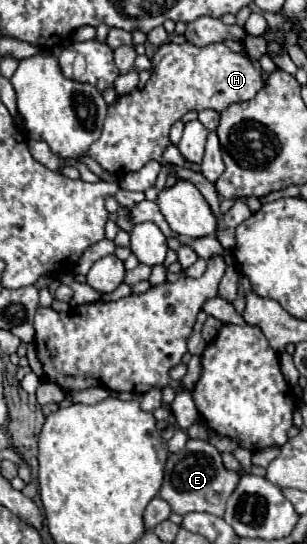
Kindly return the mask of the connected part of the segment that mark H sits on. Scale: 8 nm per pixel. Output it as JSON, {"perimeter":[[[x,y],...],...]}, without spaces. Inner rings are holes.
{"perimeter":[[[188,41],[182,43],[182,45],[164,43],[164,45],[158,47],[156,55],[152,57],[152,73],[150,73],[148,85],[142,91],[134,89],[130,95],[118,97],[118,101],[108,107],[108,117],[104,121],[104,131],[102,131],[100,139],[90,145],[88,155],[100,167],[104,167],[106,171],[114,173],[116,177],[122,177],[128,171],[138,171],[148,161],[152,161],[152,159],[160,161],[162,159],[164,149],[170,145],[170,139],[168,139],[170,127],[184,113],[188,113],[190,109],[194,109],[194,111],[214,109],[214,111],[222,113],[232,103],[252,99],[262,89],[262,85],[264,85],[262,67],[260,67],[258,61],[252,63],[252,59],[250,59],[250,55],[246,51],[236,53],[236,51],[228,49],[222,43],[212,43],[212,45],[206,45],[206,47],[196,47],[196,45],[188,43]]]}

